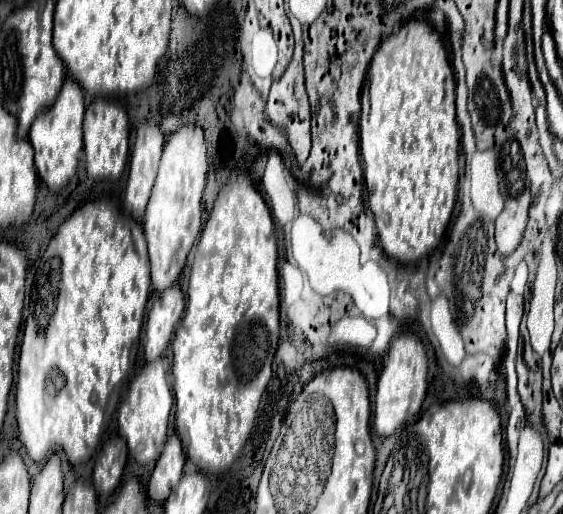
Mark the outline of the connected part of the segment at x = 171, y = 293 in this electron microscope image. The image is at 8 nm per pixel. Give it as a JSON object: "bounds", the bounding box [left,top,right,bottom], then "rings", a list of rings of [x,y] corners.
{"bounds":[144,285,186,361],"rings":[[[178,285],[162,291],[160,299],[154,301],[154,307],[150,309],[146,323],[146,345],[144,345],[146,361],[156,361],[158,357],[164,355],[164,349],[168,347],[170,339],[176,333],[178,323],[182,321],[184,305],[186,305],[184,295]]]}

